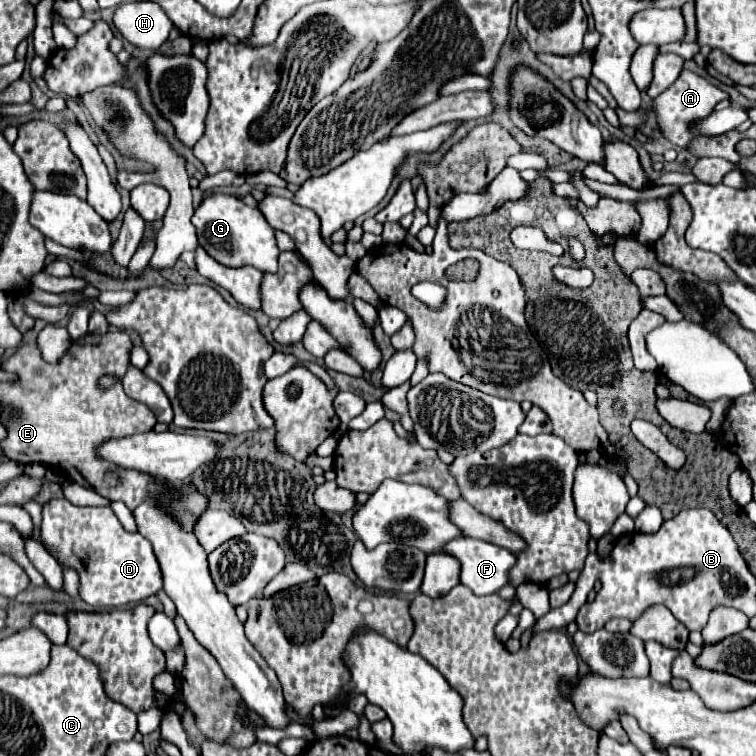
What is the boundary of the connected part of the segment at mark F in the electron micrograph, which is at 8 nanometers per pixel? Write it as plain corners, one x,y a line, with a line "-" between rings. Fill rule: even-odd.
459,536
459,538
453,538
451,542
447,542
443,546
443,552
459,560
459,564
461,564
459,582
463,586
471,588
473,594
477,594
477,596
495,594
501,586
505,586
509,582
507,572
515,564
515,554
513,552
509,552
509,550
501,548
501,546
481,542
481,540
473,540
473,538
465,538
465,536

